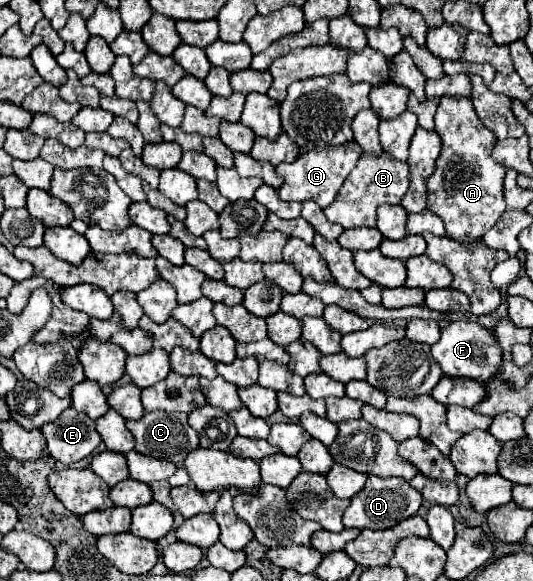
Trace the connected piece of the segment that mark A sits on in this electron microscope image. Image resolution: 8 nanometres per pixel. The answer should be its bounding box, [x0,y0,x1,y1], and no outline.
[425,98,507,242]

